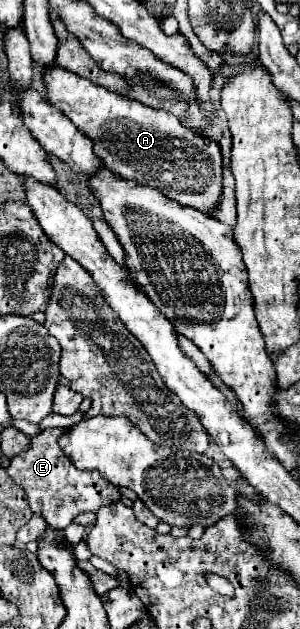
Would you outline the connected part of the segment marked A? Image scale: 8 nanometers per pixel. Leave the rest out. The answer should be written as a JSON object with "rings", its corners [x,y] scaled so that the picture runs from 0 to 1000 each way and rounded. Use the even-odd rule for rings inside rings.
{"rings":[[[197,105],[163,108],[150,137],[170,165],[317,226],[310,238],[323,238],[323,248],[337,248],[343,261],[377,277],[410,286],[523,299],[603,328],[670,334],[677,340],[703,343],[723,334],[743,308],[743,245],[717,223],[630,207],[570,178],[363,146]]]}

